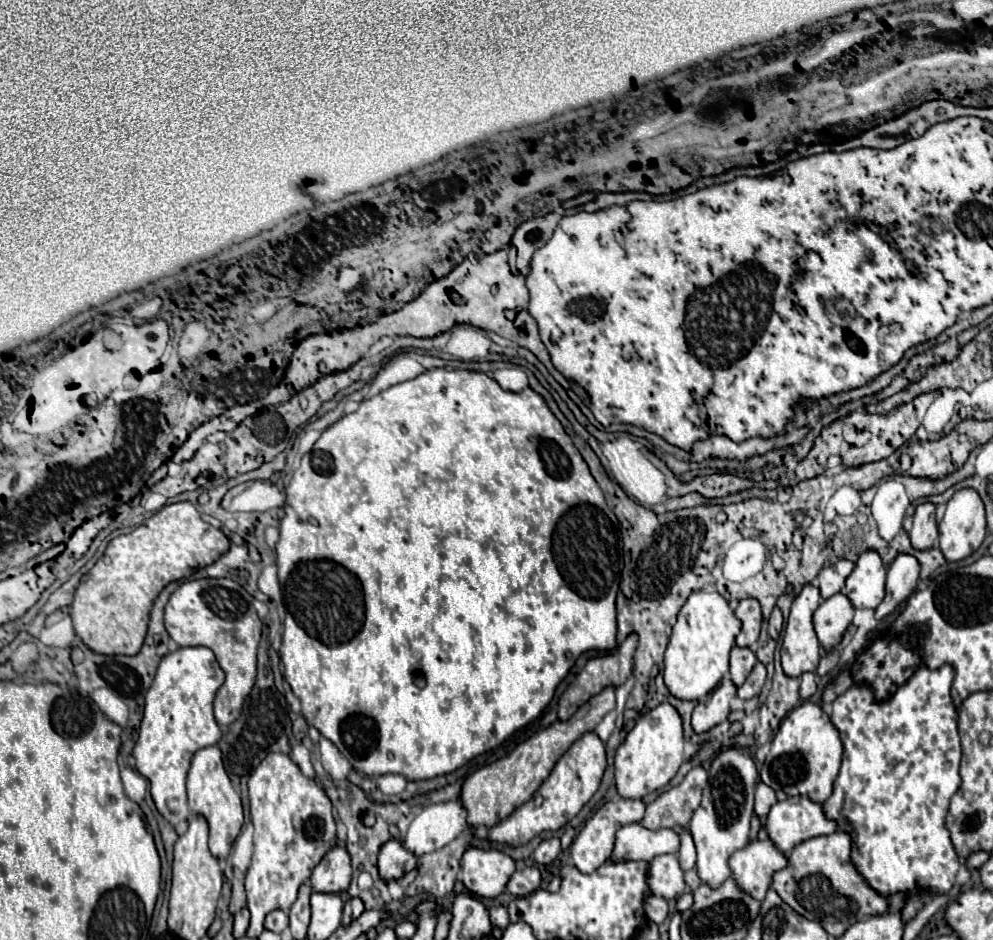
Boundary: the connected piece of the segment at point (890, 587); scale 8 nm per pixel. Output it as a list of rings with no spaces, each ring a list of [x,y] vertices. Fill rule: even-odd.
[[[900,554],[886,572],[886,596],[876,608],[876,618],[884,620],[894,614],[900,604],[914,592],[920,576],[920,564],[914,556]]]

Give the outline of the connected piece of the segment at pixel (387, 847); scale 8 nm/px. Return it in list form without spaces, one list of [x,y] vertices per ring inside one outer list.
[[[388,840],[378,854],[378,874],[382,876],[382,880],[390,882],[390,880],[400,880],[406,872],[414,870],[418,864],[416,856],[412,852],[408,852],[402,842],[398,840]]]

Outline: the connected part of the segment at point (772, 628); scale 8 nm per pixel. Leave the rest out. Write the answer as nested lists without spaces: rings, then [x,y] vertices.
[[[776,606],[776,608],[772,610],[772,614],[770,614],[770,620],[768,620],[768,634],[770,634],[774,640],[778,640],[780,632],[782,632],[782,624],[784,624],[782,612],[780,612],[780,608]]]

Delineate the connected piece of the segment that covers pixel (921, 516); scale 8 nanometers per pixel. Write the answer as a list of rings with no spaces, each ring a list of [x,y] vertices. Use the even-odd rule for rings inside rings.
[[[920,504],[916,506],[912,530],[910,530],[910,542],[916,550],[928,550],[938,540],[938,524],[934,520],[934,504]]]

